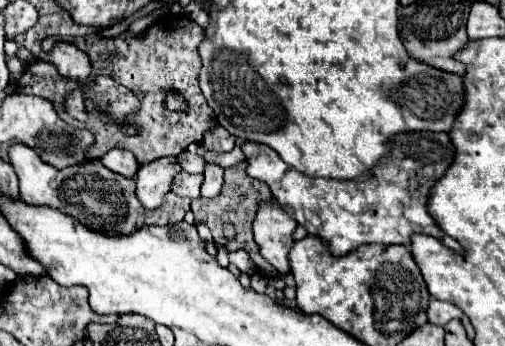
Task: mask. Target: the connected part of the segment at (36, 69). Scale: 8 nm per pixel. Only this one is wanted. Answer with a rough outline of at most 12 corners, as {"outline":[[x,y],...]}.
{"outline":[[36,60],[16,82],[16,92],[54,102],[62,116],[66,78],[54,64]]}

